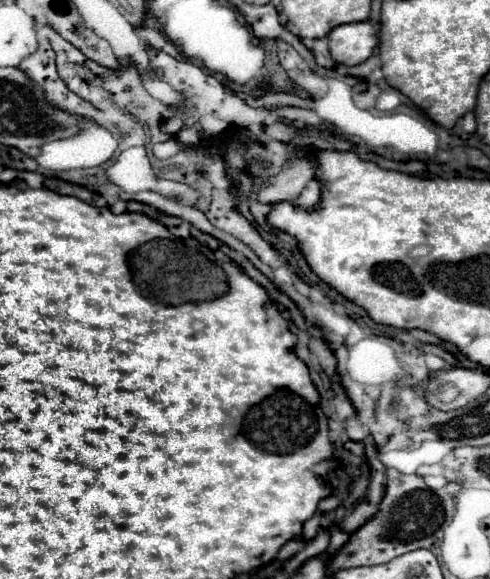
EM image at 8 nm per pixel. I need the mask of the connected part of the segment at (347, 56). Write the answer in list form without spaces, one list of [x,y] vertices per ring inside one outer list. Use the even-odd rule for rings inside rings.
[[[356,22],[334,28],[328,34],[328,40],[330,54],[336,64],[356,66],[372,56],[378,44],[378,34],[370,22]]]

